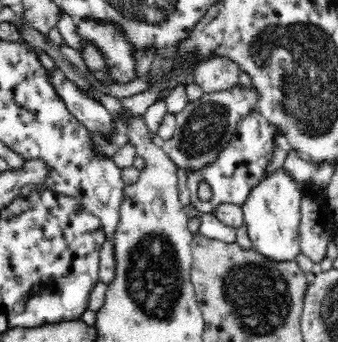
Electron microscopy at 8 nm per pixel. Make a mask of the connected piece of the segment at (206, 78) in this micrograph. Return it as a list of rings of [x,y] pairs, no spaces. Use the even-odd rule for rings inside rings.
[[[210,53],[199,59],[193,73],[193,81],[202,87],[203,93],[230,89],[238,83],[239,65],[225,55]]]

